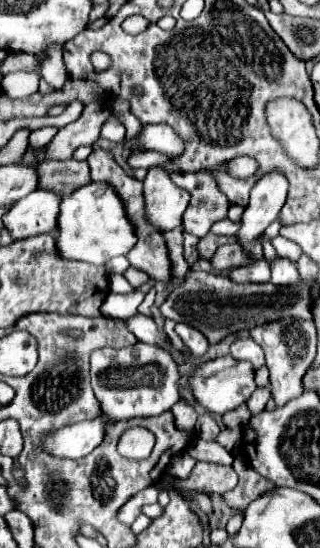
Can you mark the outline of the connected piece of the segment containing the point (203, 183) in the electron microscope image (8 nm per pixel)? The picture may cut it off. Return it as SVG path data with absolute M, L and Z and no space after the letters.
M208 172L172 174L174 184L192 194L192 202L184 212L184 228L194 236L206 236L210 226L222 220L228 212L228 198L218 190L214 178Z

